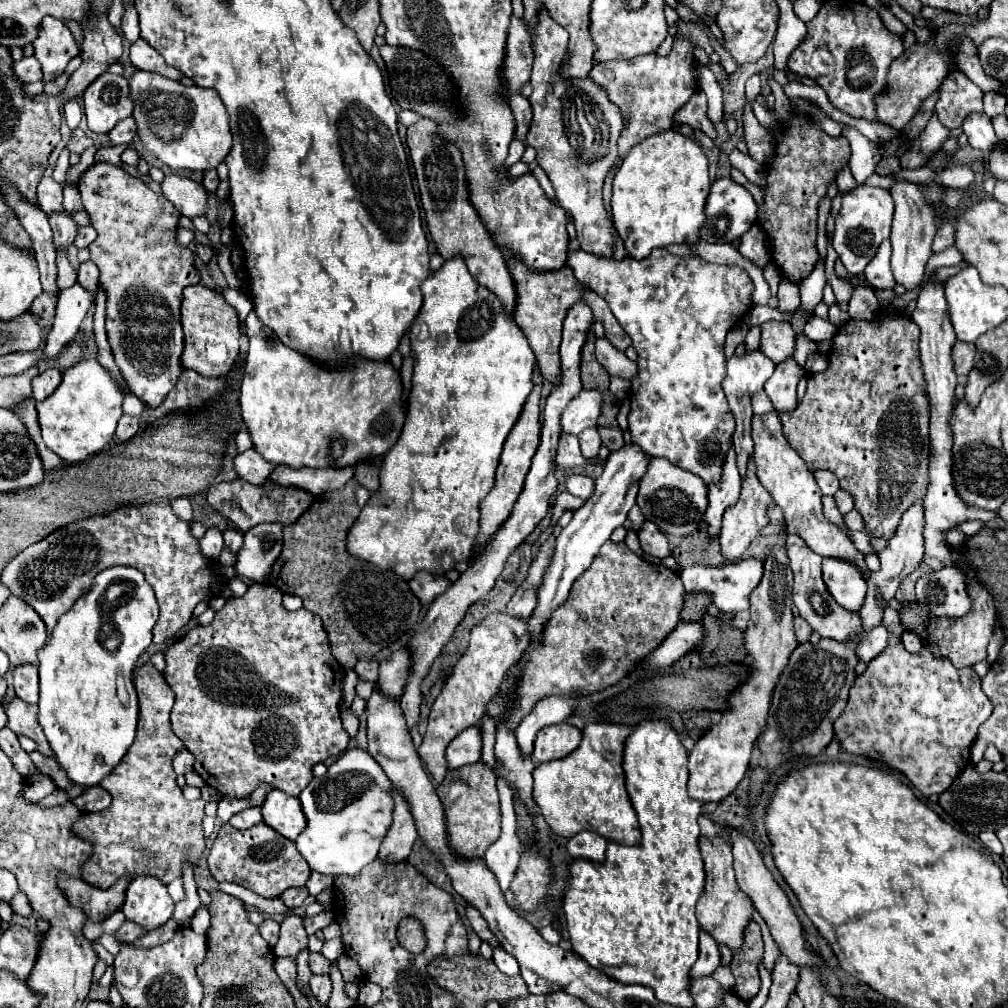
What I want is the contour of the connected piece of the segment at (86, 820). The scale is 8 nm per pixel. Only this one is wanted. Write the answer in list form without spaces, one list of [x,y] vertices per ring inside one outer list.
[[[144,663],[140,669],[134,671],[134,685],[140,701],[140,717],[138,717],[138,731],[132,743],[132,749],[124,755],[124,761],[100,783],[110,795],[112,805],[98,813],[82,813],[78,821],[72,825],[72,833],[92,845],[90,859],[82,865],[82,881],[92,887],[108,889],[120,877],[134,879],[138,875],[152,875],[158,877],[164,885],[182,877],[182,865],[188,861],[194,867],[198,865],[200,857],[206,849],[206,839],[202,835],[202,819],[204,819],[204,803],[206,801],[220,801],[222,793],[208,784],[201,788],[201,798],[197,801],[186,801],[182,797],[180,787],[176,785],[176,773],[172,769],[174,755],[184,749],[182,741],[172,733],[170,725],[170,711],[174,705],[174,693],[164,681],[162,673],[152,665]]]

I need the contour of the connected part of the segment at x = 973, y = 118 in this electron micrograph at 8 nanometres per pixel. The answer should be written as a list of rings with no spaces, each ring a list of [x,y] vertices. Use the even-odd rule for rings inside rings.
[[[970,113],[962,123],[962,131],[966,133],[970,147],[980,149],[984,153],[990,153],[998,143],[996,133],[992,129],[992,121],[990,117],[984,117],[984,113]]]

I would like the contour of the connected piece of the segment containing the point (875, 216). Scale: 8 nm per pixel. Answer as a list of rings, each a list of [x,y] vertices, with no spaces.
[[[862,185],[860,189],[854,189],[842,197],[842,209],[836,215],[836,229],[834,229],[832,245],[840,261],[848,269],[848,273],[858,275],[858,277],[864,273],[864,267],[876,255],[880,241],[890,237],[892,215],[894,215],[894,201],[888,189]]]

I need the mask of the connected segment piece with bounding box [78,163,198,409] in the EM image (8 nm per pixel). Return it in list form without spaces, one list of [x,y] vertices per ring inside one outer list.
[[[94,163],[84,171],[78,181],[82,205],[90,215],[90,225],[98,237],[88,247],[90,261],[100,269],[100,285],[106,291],[106,331],[108,343],[116,365],[120,367],[130,393],[146,401],[148,407],[158,407],[164,397],[174,389],[182,365],[182,325],[180,325],[180,303],[182,289],[198,283],[198,271],[194,267],[194,255],[188,247],[176,243],[176,229],[180,213],[166,201],[166,197],[154,193],[140,177],[126,173],[110,163]]]

